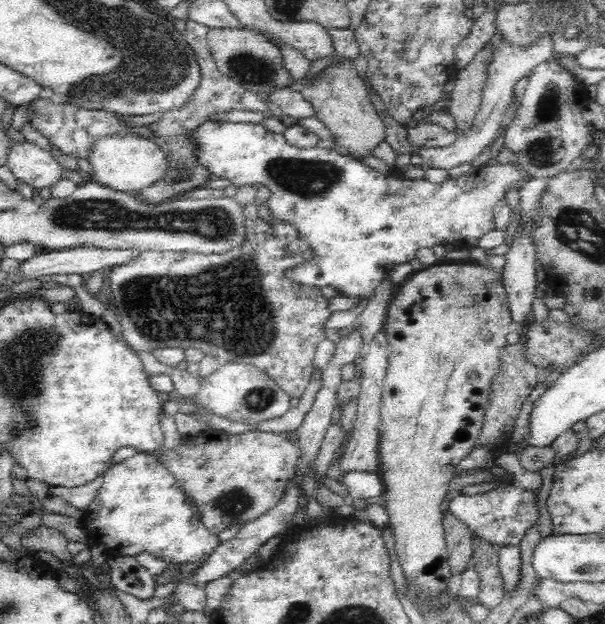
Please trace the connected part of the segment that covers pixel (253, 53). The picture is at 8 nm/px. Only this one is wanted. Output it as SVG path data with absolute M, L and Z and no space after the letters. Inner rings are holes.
M239 26L209 29L206 39L208 51L220 73L244 87L245 91L267 94L291 85L292 75L285 68L283 53L268 35Z

